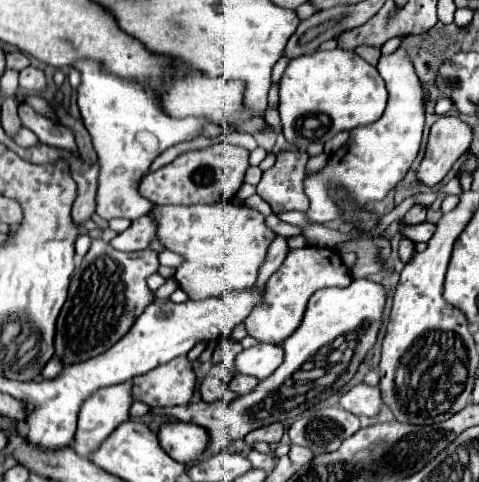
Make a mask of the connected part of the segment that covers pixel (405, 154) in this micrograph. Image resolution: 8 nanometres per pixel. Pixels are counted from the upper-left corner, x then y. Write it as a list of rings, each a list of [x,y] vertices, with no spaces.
[[[396,50],[390,56],[382,56],[376,68],[388,88],[388,106],[378,122],[350,130],[348,144],[329,157],[324,170],[306,176],[304,190],[306,196],[310,198],[308,218],[314,222],[324,224],[328,220],[338,218],[338,202],[330,198],[330,190],[334,190],[334,186],[346,186],[346,190],[350,190],[350,198],[354,198],[358,206],[384,200],[386,194],[404,180],[406,172],[410,170],[412,162],[418,156],[422,144],[424,108],[422,88],[414,72],[414,66],[404,50]]]

